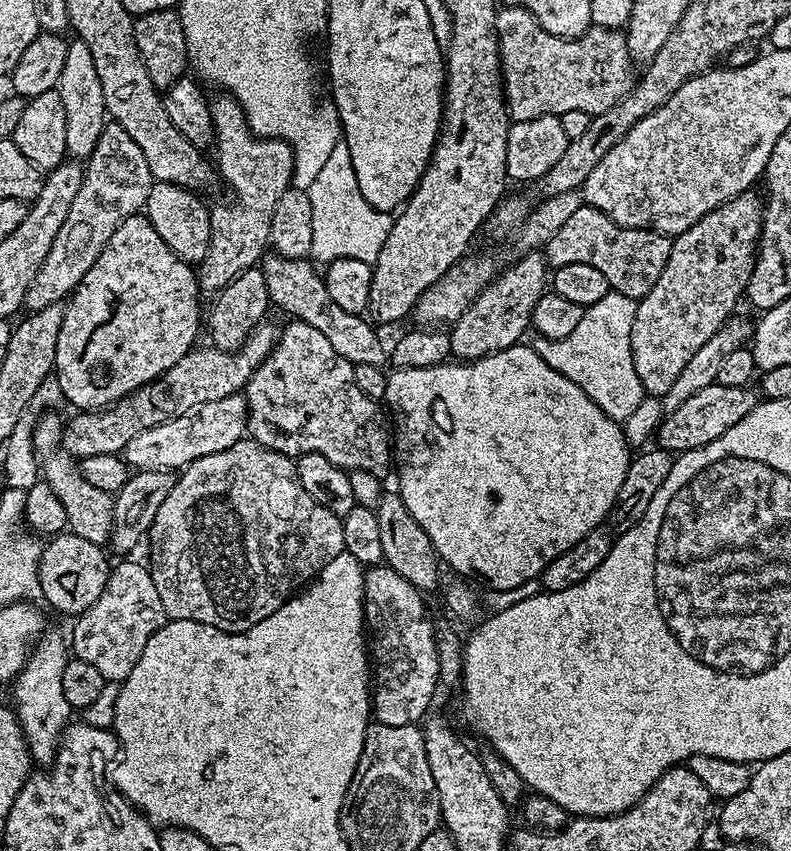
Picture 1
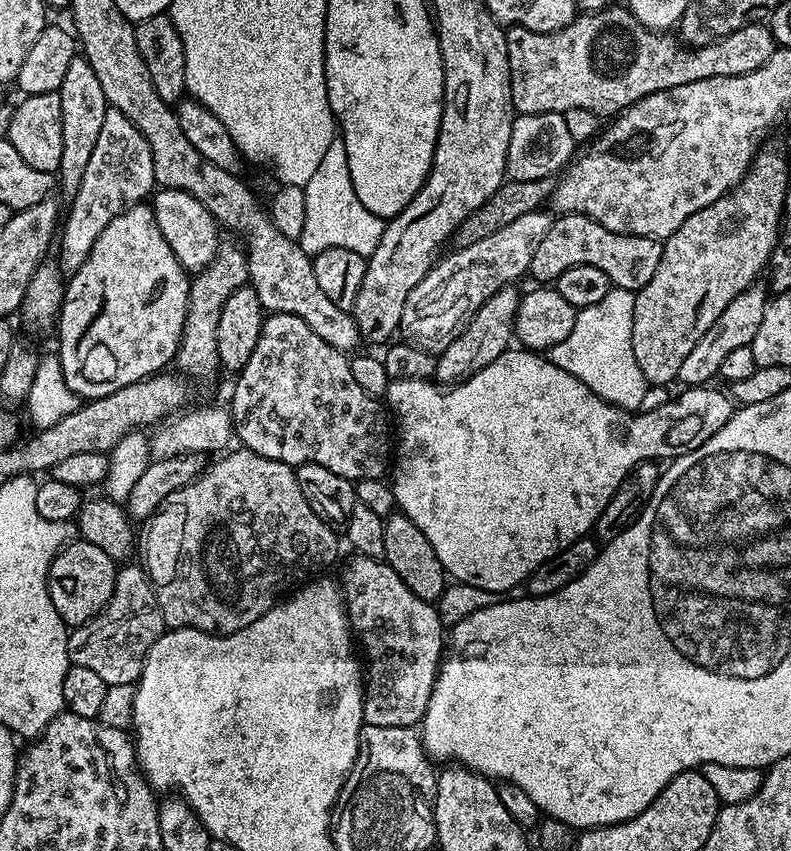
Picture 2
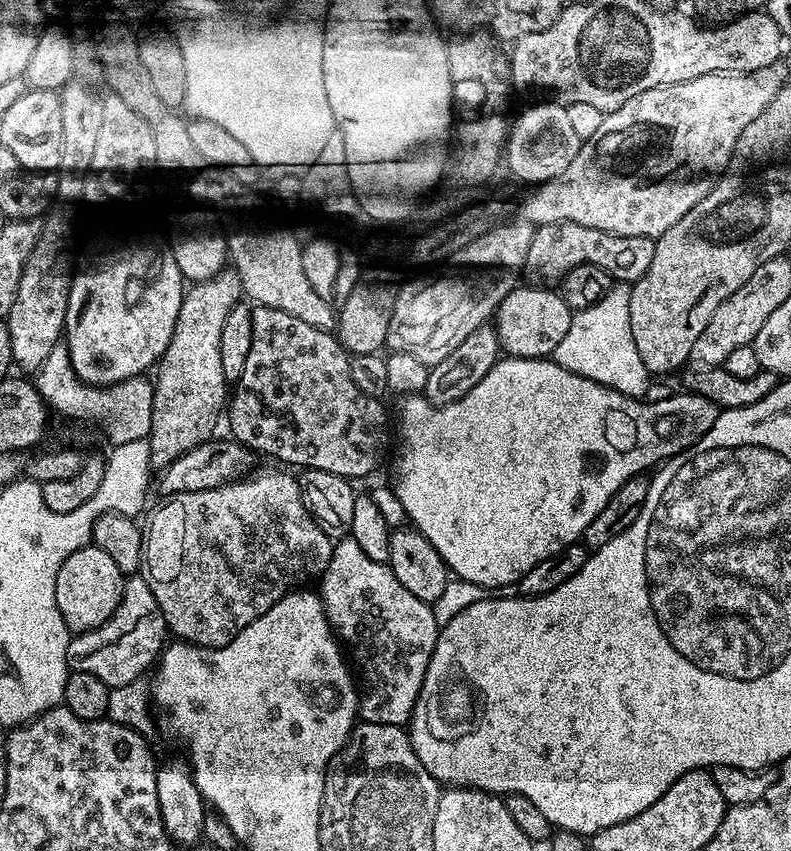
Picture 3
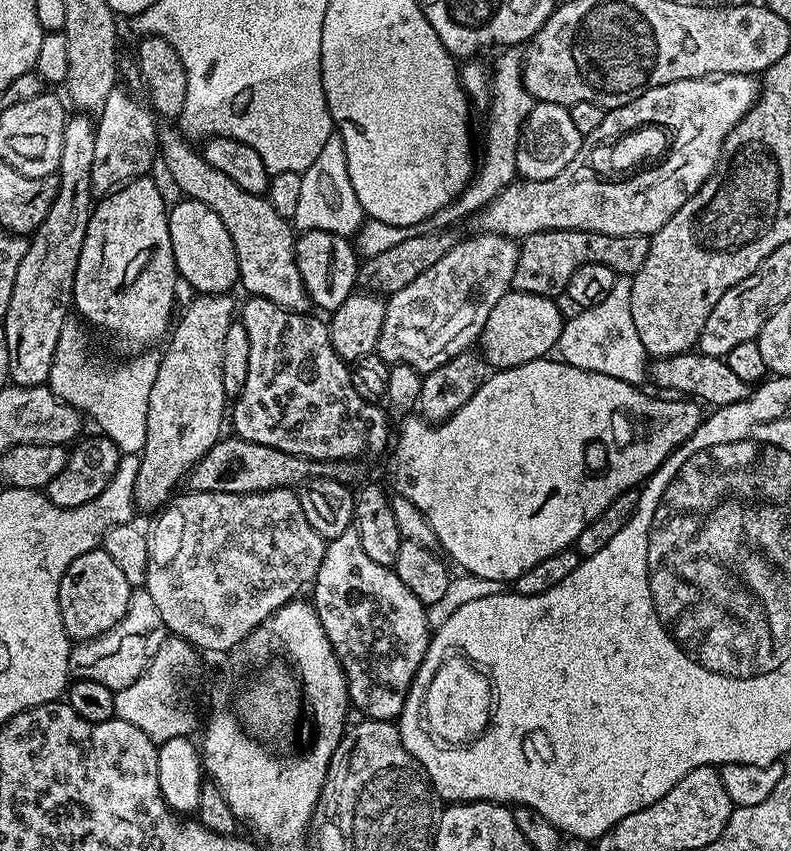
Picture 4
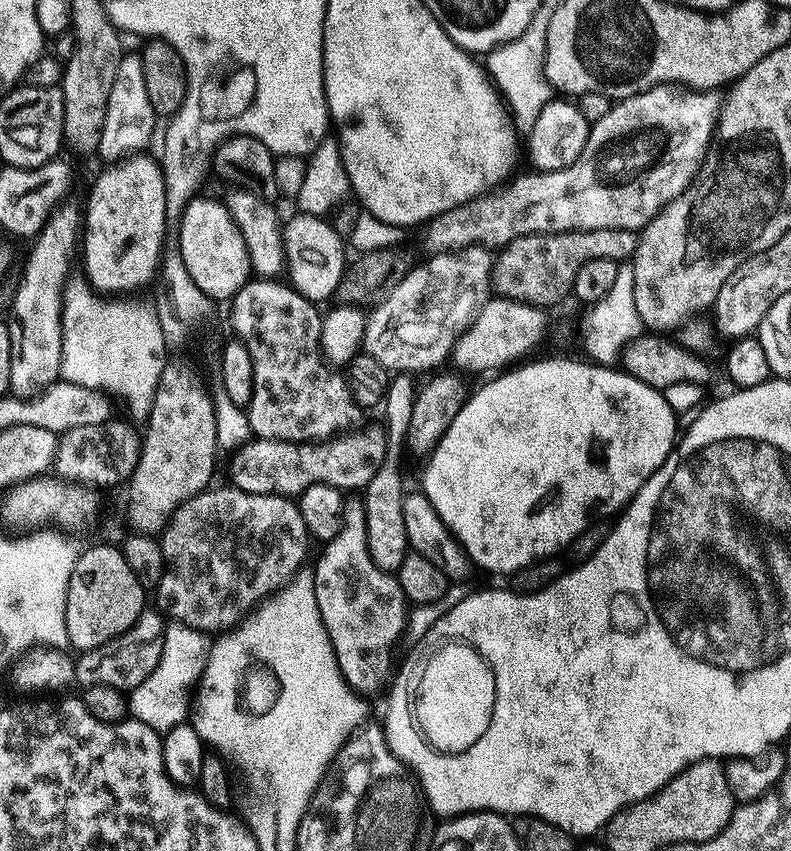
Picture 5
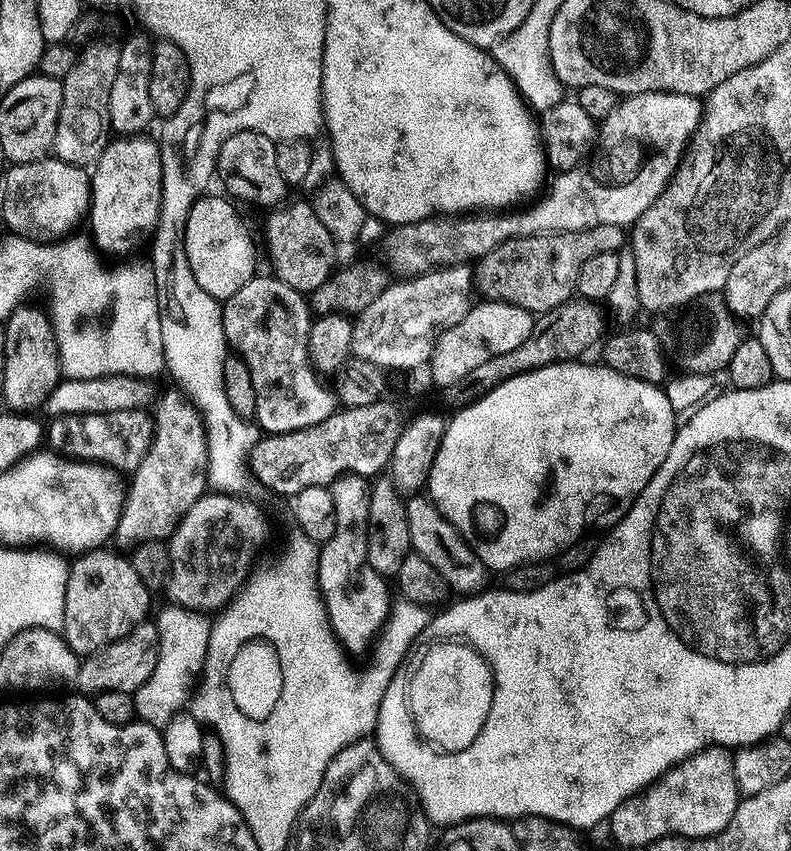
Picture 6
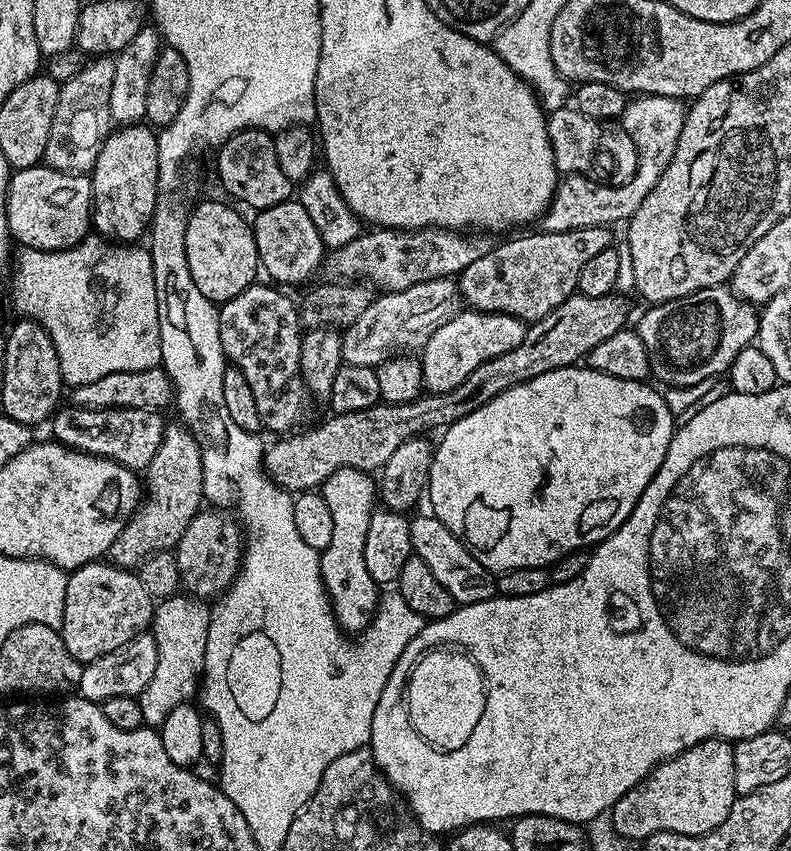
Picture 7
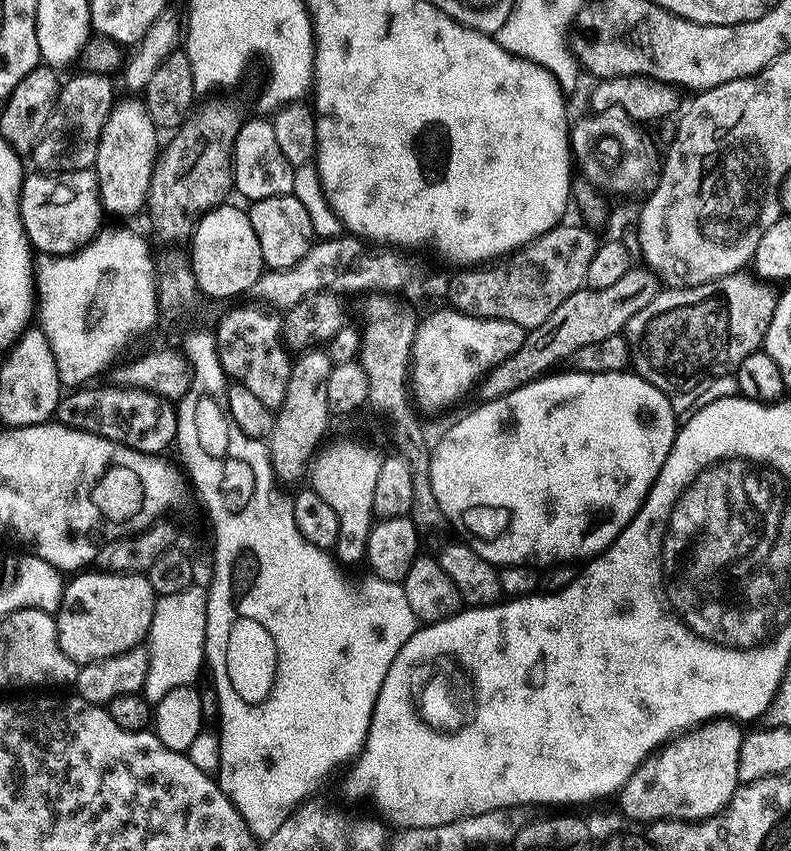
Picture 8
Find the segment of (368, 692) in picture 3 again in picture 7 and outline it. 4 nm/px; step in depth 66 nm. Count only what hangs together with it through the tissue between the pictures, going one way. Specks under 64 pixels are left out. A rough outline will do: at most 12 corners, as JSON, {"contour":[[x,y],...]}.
{"contour":[[347,466],[322,480],[334,517],[320,572],[341,629],[378,606],[364,561],[378,484]]}

